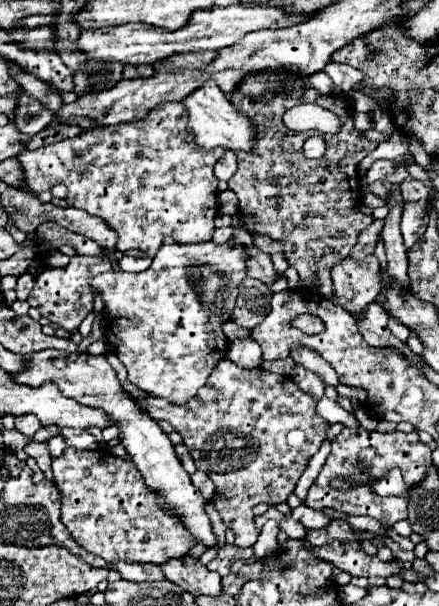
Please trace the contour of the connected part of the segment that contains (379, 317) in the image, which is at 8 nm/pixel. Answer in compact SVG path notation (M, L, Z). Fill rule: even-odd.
M371 303L367 309L365 309L365 315L361 315L361 323L357 323L363 339L373 345L373 347L395 347L399 351L405 353L405 357L417 365L419 365L419 359L415 359L415 355L411 353L411 349L401 343L397 337L391 335L389 327L387 327L387 315L385 315L385 309L381 309L377 303Z

